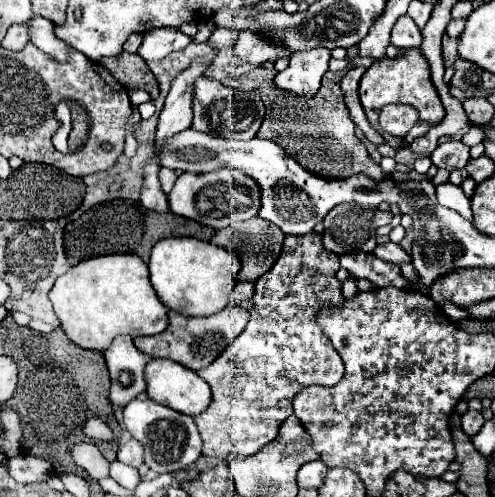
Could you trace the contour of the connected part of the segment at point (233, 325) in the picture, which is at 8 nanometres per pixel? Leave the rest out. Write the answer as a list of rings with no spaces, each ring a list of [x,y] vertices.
[[[226,306],[224,310],[220,310],[212,316],[202,316],[202,318],[170,312],[170,324],[164,332],[160,332],[156,336],[138,336],[138,338],[134,338],[134,344],[136,344],[136,348],[140,348],[144,354],[148,354],[152,358],[168,358],[168,360],[174,360],[174,362],[184,364],[186,368],[198,372],[204,366],[208,366],[210,362],[214,362],[214,358],[234,338],[238,338],[244,332],[248,320],[250,320],[250,312],[242,306]]]

